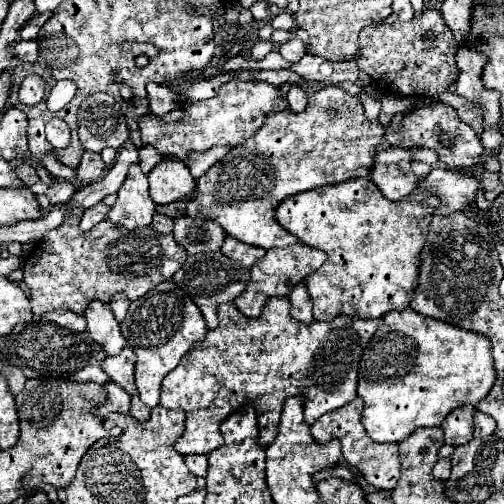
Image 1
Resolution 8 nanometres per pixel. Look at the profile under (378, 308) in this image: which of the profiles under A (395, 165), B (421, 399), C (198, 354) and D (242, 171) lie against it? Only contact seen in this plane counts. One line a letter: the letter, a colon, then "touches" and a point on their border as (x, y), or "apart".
A: touches (383, 194)
B: touches (395, 310)
C: touches (347, 315)
D: touches (307, 191)

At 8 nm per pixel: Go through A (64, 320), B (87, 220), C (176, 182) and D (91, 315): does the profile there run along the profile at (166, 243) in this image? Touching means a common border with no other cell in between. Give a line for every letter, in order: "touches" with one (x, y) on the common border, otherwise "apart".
A: touches (62, 309)
B: touches (92, 228)
C: apart
D: touches (94, 300)

